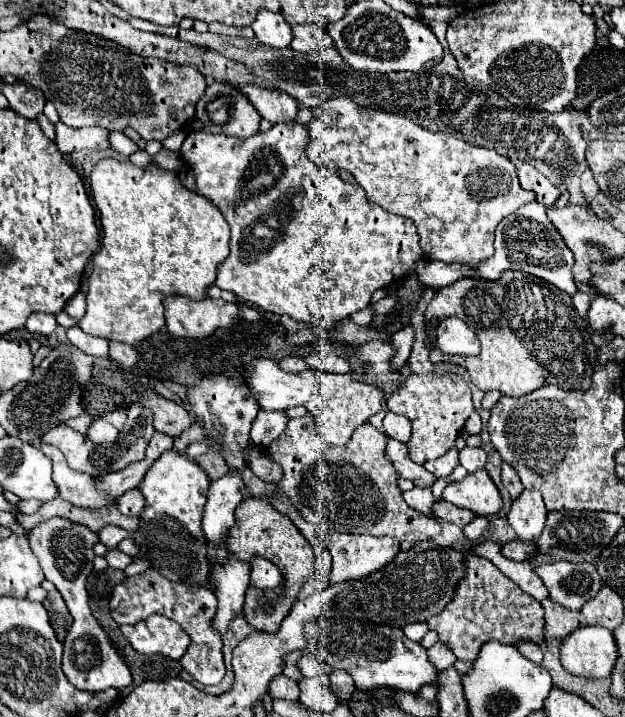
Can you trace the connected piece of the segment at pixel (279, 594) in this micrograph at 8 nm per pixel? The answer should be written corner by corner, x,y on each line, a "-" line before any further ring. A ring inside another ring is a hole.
253,496
245,498
235,510
235,524
237,526
231,528
229,540
225,544
225,554
227,554
227,550
233,550
233,554
241,562
249,562
255,554
265,556
271,562
275,562
287,578
285,588
281,586
279,590
273,590
273,594
265,596
265,600
271,606
271,612
261,610
261,600
263,600
261,592
253,592
253,588
251,588
251,592
247,592
247,600
245,600
245,608
243,608
243,614
251,626
255,626
257,630
263,630
263,632
275,632
275,630
279,630
283,618
289,614
291,606
297,602
297,594
299,594
301,586
313,578
315,552
313,552
311,544
307,542
307,538
297,530
297,526
285,514
275,510
267,500
253,498

